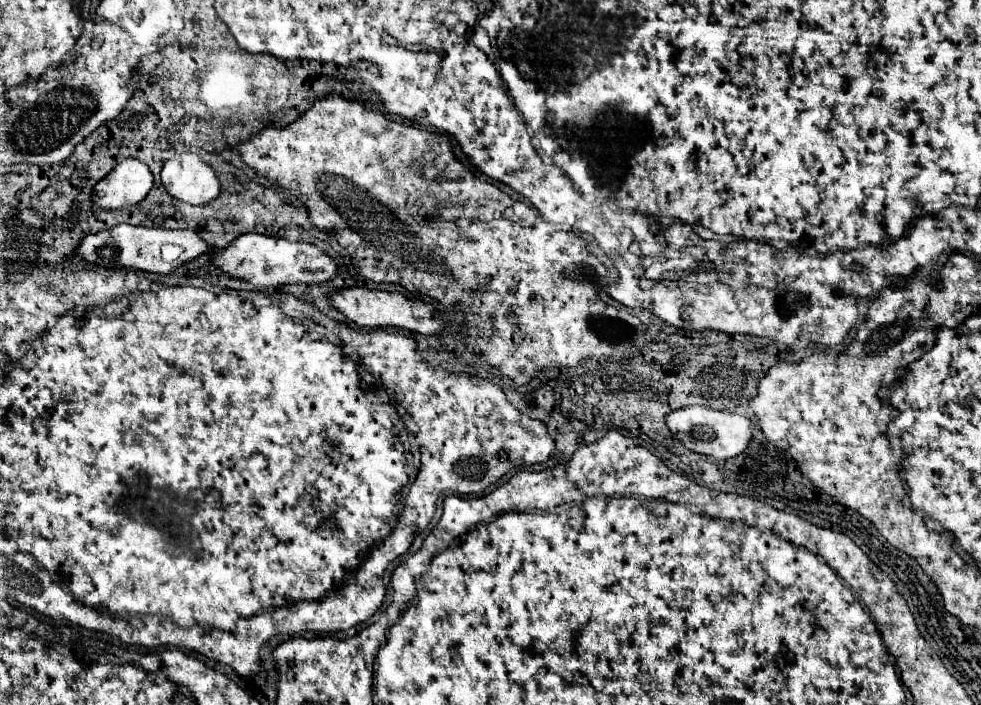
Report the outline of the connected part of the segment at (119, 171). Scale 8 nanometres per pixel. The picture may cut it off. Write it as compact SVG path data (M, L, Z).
M123 160L93 190L93 200L107 210L141 202L153 186L153 174L139 160Z

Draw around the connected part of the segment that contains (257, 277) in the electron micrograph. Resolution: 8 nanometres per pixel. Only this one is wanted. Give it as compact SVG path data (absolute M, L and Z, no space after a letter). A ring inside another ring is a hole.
M243 234L233 240L221 254L215 254L213 264L227 272L229 276L243 278L251 282L255 288L281 286L281 284L321 284L335 278L339 266L337 262L317 248L311 242L291 242L283 238L271 238L263 234Z

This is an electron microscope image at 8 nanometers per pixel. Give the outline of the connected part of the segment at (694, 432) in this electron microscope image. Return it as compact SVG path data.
M689 406L675 410L667 416L667 426L675 438L681 440L681 444L693 452L713 456L717 460L729 460L741 452L747 450L751 438L753 438L753 424L745 416L729 414L731 412L717 412L703 406Z

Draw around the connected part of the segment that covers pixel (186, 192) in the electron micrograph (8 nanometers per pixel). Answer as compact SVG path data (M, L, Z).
M175 154L163 164L161 182L165 190L187 204L207 204L221 194L215 170L197 154Z

